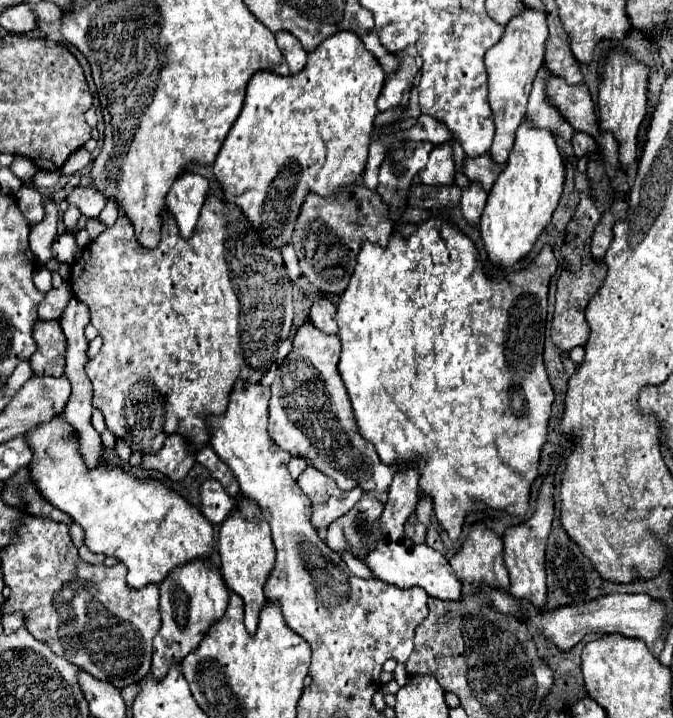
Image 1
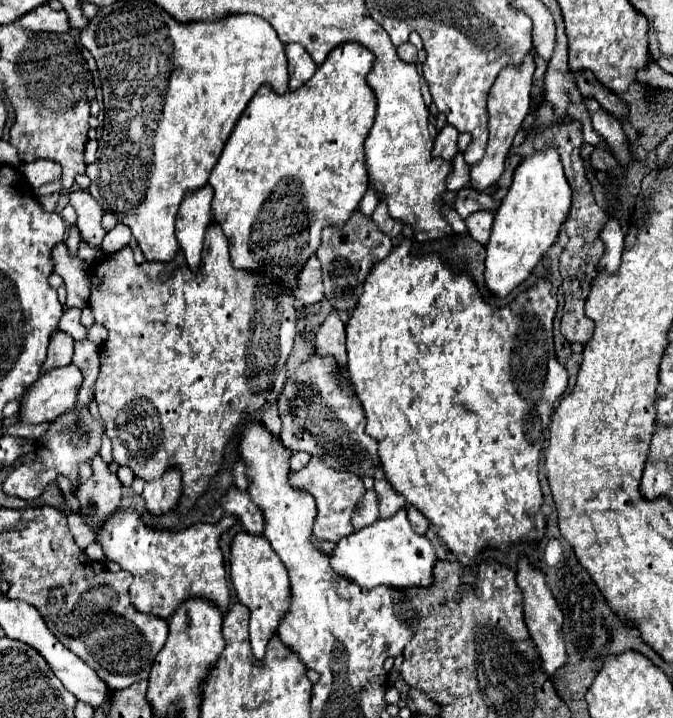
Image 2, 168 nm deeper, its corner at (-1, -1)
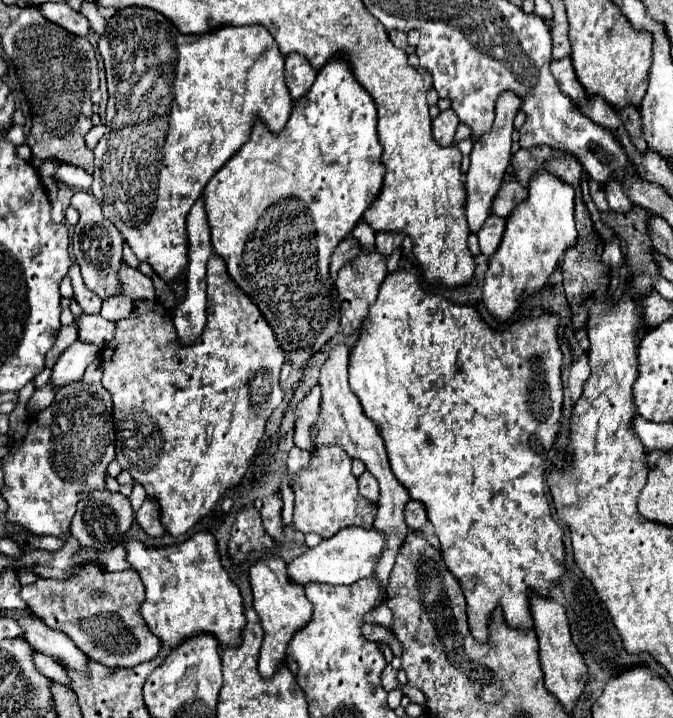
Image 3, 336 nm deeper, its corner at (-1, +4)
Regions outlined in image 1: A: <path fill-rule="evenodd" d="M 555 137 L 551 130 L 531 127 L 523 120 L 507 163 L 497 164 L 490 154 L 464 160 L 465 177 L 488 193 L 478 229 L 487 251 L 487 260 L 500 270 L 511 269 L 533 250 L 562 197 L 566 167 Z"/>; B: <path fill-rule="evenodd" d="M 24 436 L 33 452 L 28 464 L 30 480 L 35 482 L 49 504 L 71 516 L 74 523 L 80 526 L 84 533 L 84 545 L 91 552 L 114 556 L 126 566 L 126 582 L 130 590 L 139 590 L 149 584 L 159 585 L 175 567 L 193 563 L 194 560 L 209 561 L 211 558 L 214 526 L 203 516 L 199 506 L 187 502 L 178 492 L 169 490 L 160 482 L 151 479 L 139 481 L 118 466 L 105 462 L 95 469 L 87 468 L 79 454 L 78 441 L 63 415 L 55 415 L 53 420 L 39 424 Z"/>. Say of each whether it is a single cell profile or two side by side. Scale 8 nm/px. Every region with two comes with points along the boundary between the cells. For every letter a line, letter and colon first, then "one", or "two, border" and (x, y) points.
A: two, border (504, 165), (495, 179), (488, 193)
B: one

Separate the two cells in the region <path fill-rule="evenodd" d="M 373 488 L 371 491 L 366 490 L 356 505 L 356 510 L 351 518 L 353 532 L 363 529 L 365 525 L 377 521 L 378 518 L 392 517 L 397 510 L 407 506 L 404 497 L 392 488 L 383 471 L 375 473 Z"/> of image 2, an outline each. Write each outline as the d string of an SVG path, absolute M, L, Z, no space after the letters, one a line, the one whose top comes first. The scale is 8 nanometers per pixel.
M378 471L374 475L374 487L379 499L379 518L386 519L397 513L397 510L407 506L404 497L399 495L386 479L383 471Z
M367 491L358 501L356 510L352 514L351 524L353 532L363 529L365 525L377 521L379 518L379 499L376 491Z

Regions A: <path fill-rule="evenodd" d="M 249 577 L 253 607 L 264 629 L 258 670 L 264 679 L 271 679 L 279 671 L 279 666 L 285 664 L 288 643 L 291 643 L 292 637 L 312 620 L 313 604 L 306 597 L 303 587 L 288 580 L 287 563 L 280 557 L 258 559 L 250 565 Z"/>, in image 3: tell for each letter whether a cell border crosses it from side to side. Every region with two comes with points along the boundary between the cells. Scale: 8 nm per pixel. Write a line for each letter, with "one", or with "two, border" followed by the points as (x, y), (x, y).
A: one

